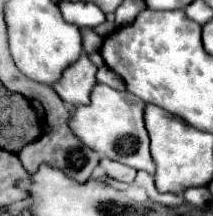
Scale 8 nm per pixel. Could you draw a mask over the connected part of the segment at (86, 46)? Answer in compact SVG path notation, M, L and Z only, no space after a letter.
M82 28L83 49L86 53L94 53L100 50L104 38L99 37L92 29Z

